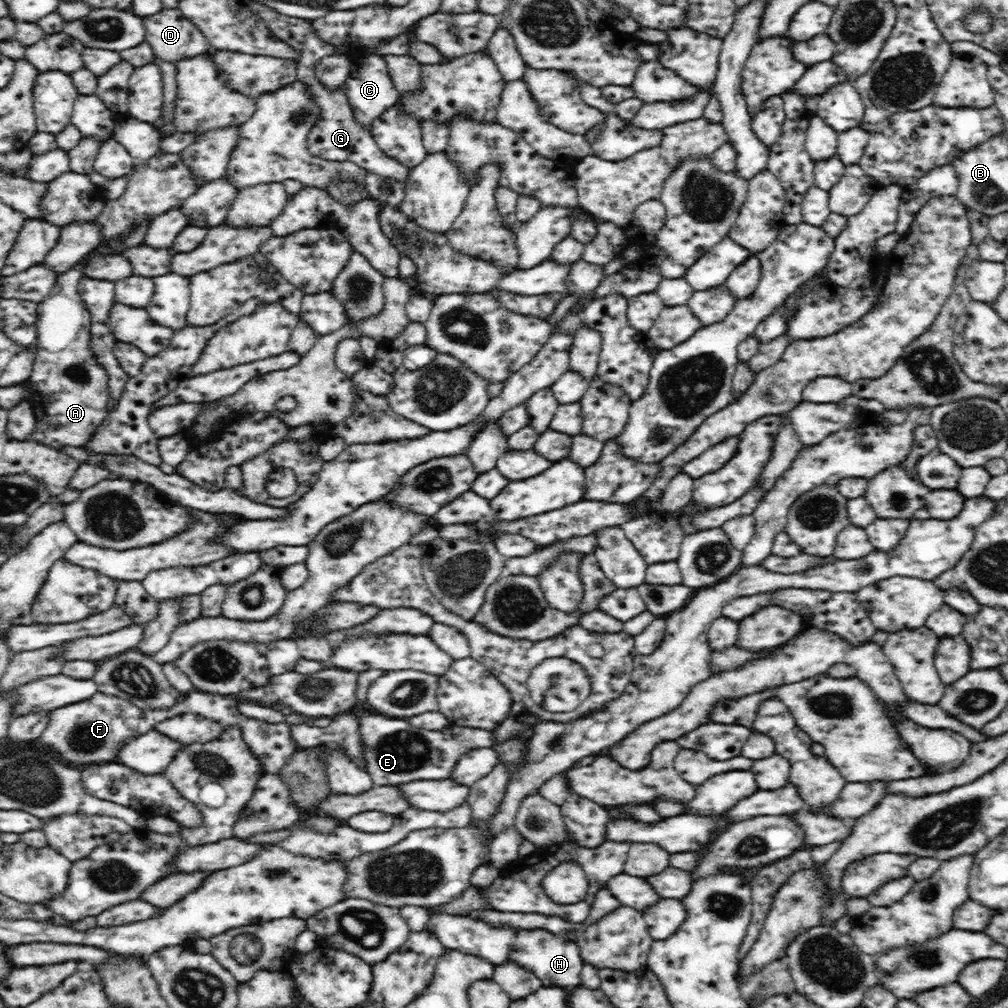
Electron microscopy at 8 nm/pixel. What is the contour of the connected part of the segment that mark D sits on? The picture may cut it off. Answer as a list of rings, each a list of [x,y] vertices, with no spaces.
[[[177,7],[165,8],[156,12],[154,16],[143,18],[145,26],[145,40],[150,43],[153,55],[158,60],[166,62],[176,62],[186,58],[194,58],[212,50],[211,44],[204,36],[204,33],[190,22]]]

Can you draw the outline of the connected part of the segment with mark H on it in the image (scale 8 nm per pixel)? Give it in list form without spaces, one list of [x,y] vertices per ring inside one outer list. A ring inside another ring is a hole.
[[[434,914],[428,922],[429,934],[436,934],[437,942],[447,949],[456,949],[464,954],[476,954],[490,964],[500,964],[500,960],[520,960],[524,968],[540,976],[544,986],[578,986],[581,984],[580,972],[583,972],[583,957],[578,946],[560,936],[552,936],[552,932],[536,930],[536,932],[496,932],[496,928],[488,928],[488,924],[476,924],[476,920],[460,920],[460,916],[450,914]]]

